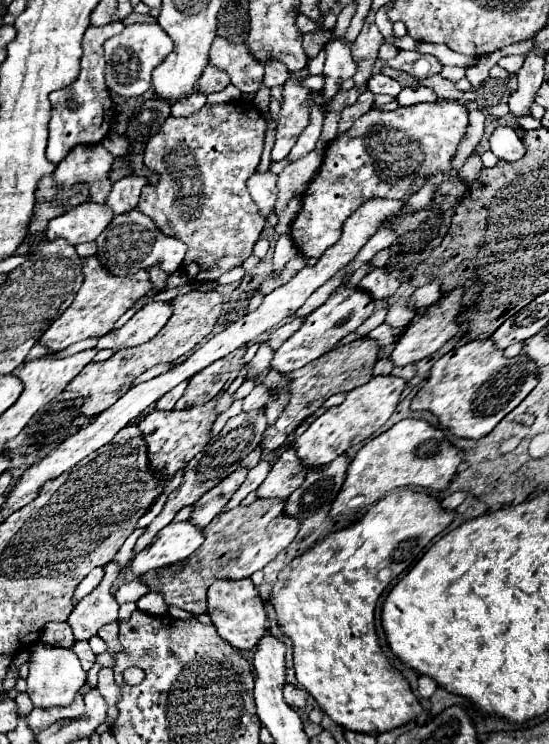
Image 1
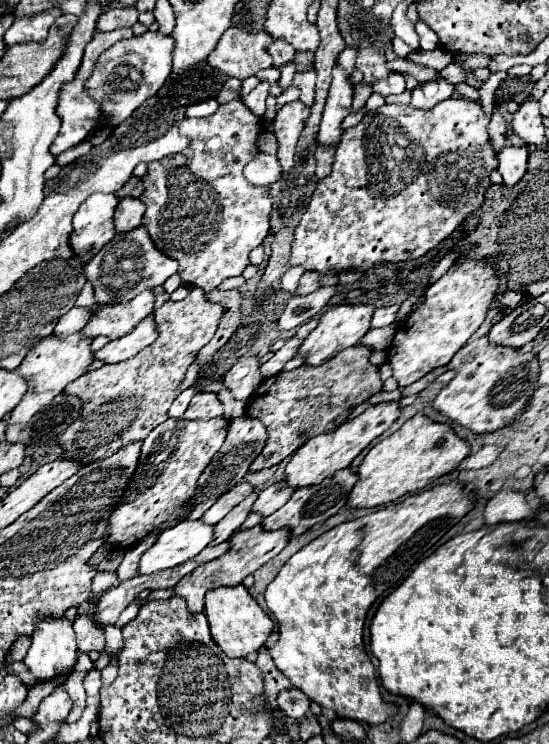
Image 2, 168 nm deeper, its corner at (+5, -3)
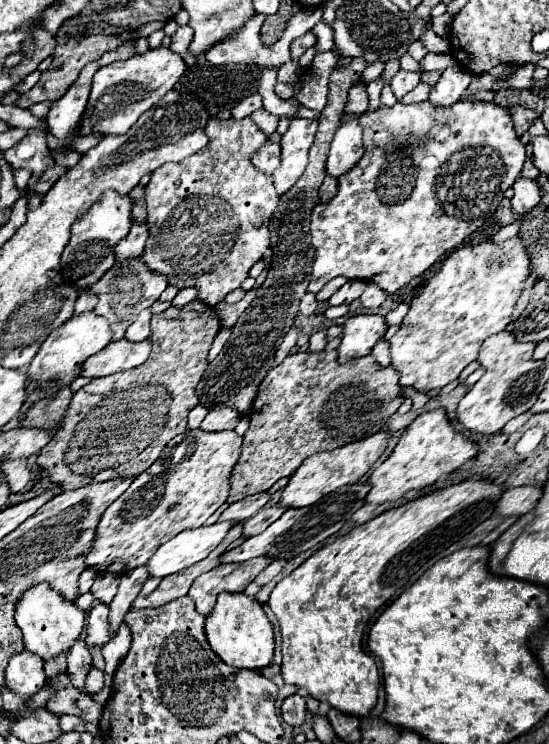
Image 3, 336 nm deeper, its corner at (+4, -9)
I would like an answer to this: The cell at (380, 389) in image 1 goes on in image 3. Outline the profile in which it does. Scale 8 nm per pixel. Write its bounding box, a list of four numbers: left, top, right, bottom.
[279,433,389,509]

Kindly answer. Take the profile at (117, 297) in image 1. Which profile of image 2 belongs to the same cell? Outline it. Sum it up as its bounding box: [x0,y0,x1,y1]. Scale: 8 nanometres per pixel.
[80,289,154,337]

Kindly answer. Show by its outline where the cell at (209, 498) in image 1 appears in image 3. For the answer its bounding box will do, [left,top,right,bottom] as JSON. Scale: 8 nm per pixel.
[219,493,269,523]

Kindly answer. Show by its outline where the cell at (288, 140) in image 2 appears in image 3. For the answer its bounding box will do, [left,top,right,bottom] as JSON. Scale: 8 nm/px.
[273,119,317,195]

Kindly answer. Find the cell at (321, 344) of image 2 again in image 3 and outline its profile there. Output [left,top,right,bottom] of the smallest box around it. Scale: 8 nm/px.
[339,315,387,363]

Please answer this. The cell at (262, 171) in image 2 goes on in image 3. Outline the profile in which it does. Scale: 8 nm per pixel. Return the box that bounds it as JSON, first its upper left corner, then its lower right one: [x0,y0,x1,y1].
[251,141,281,175]

